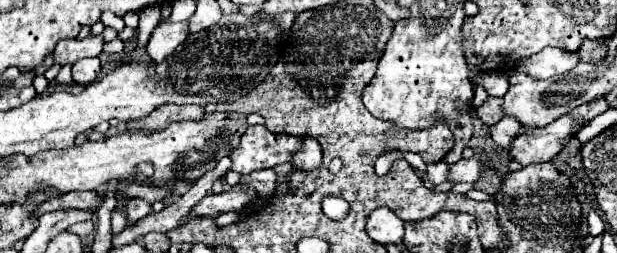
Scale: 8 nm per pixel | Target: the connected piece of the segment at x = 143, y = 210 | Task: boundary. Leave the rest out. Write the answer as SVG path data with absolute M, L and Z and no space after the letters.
M130 199L130 201L126 203L126 207L124 207L124 213L126 213L128 221L136 223L136 221L140 221L142 217L146 217L148 213L152 213L152 207L150 207L148 201L142 201L142 199Z

